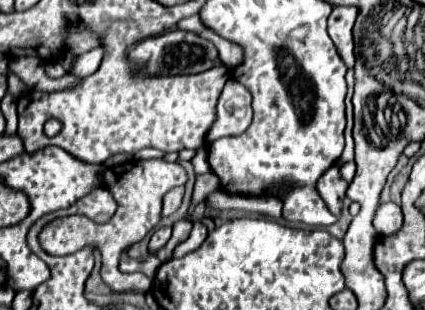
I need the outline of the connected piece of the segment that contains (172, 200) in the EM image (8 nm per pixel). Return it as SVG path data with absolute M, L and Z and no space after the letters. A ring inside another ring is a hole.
M185 186L183 188L173 188L169 194L165 194L165 198L163 198L163 216L171 216L181 206L183 194L185 194Z

